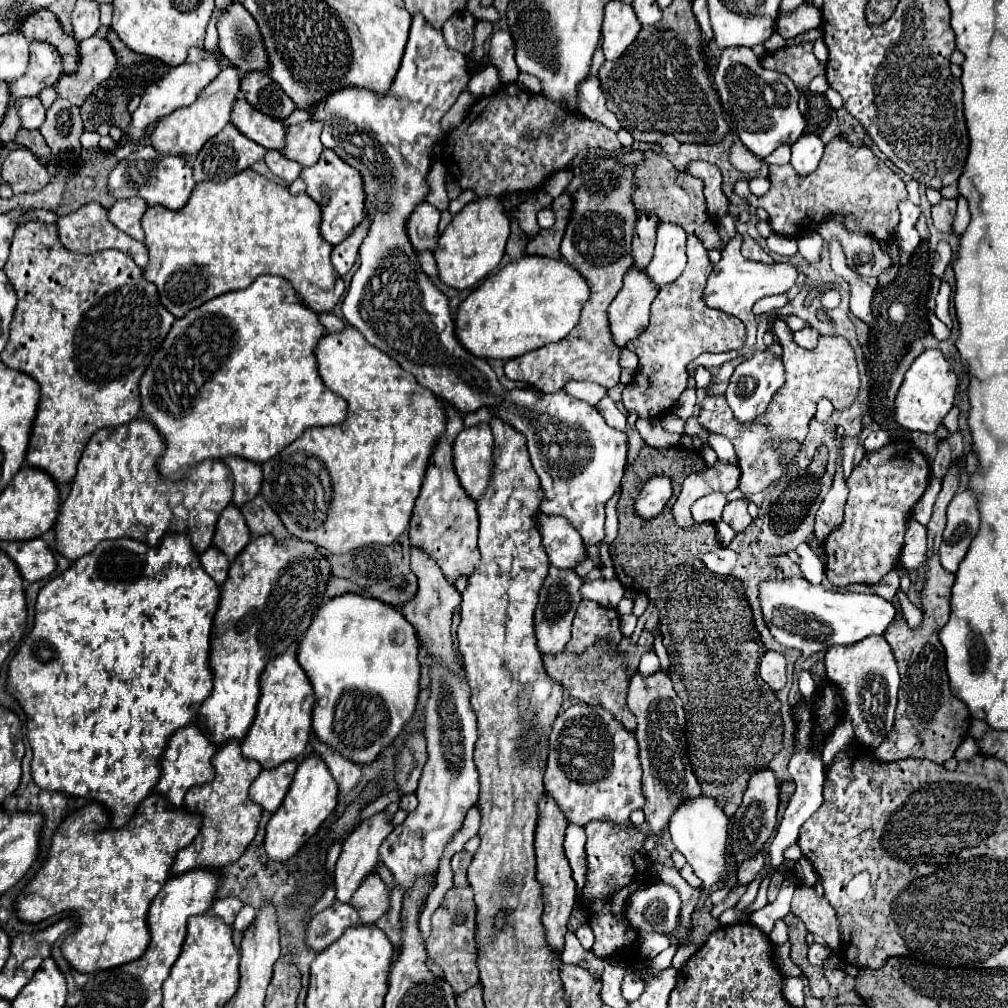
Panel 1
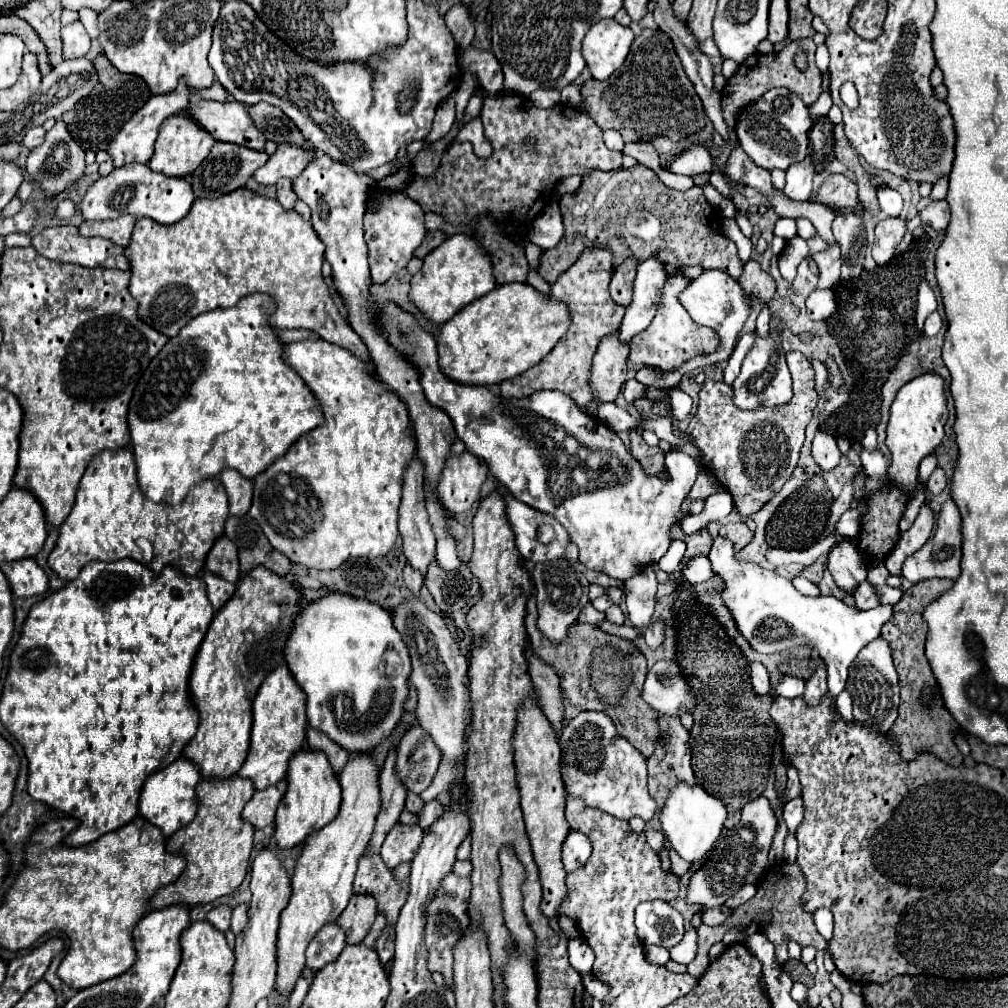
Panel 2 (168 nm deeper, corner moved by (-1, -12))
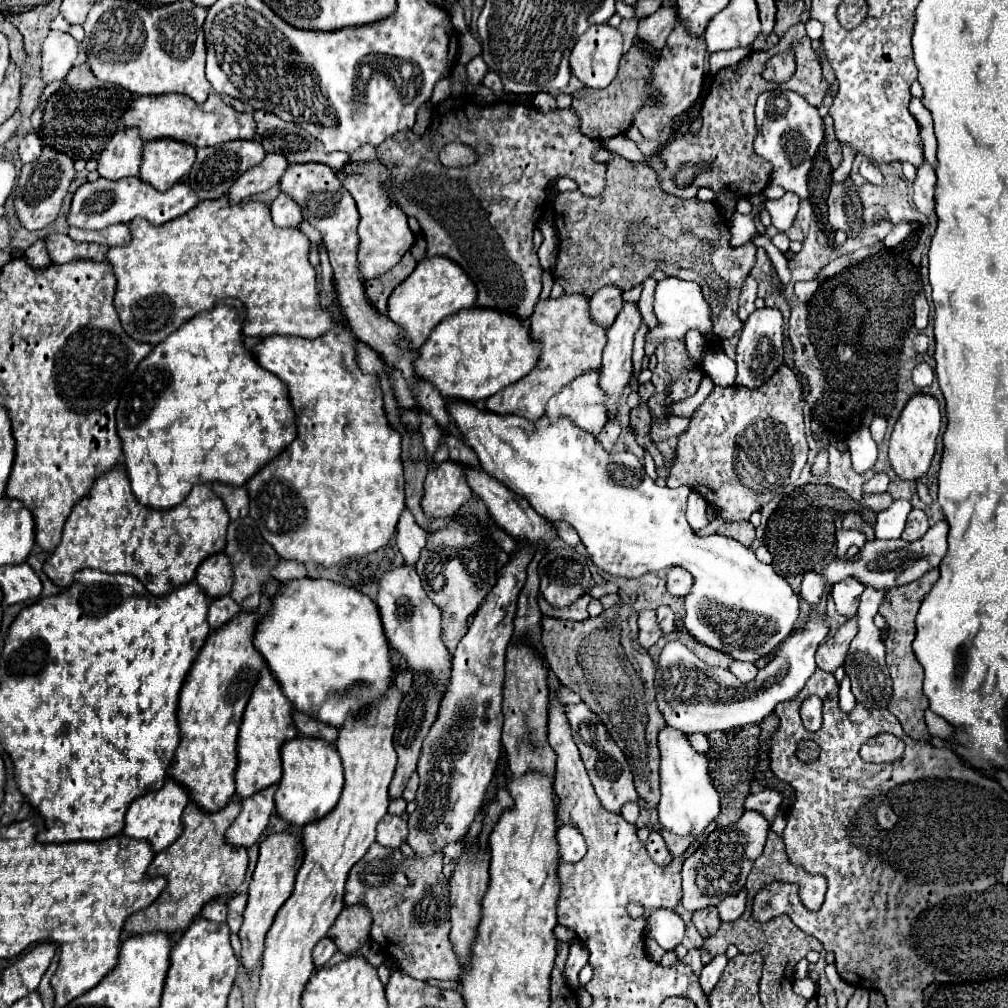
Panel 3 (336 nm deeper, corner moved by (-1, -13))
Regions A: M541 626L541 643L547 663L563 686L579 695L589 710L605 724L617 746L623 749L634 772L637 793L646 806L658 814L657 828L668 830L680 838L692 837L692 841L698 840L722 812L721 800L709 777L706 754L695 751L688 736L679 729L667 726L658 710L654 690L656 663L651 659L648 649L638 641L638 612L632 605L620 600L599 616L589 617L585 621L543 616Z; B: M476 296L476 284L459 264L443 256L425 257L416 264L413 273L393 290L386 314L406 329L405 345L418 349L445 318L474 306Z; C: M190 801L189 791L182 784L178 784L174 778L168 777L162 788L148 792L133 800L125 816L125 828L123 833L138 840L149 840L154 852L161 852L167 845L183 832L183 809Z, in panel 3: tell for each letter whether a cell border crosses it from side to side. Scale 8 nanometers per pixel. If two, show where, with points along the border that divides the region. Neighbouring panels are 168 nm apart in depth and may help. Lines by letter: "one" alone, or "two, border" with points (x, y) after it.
A: two, border (666, 725), (658, 733), (657, 737), (660, 755), (659, 799), (655, 809)
B: one
C: one

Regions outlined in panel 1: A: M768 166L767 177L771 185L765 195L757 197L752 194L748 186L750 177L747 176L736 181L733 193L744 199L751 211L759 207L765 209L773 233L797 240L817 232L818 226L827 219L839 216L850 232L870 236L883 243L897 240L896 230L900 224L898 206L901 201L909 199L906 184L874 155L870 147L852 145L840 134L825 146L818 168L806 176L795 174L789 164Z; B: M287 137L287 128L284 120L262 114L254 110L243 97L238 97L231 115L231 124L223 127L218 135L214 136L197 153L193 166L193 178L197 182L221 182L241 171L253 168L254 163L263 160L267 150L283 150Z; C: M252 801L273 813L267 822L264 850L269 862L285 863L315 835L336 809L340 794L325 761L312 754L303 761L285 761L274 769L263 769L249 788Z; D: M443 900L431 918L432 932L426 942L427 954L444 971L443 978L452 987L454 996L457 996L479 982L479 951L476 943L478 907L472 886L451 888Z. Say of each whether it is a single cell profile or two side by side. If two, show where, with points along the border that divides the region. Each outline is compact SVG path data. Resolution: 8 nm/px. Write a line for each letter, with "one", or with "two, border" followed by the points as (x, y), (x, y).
A: one
B: two, border (230, 124), (233, 124), (241, 132), (267, 149)
C: two, border (299, 762), (295, 768), (291, 785), (273, 814)
D: one

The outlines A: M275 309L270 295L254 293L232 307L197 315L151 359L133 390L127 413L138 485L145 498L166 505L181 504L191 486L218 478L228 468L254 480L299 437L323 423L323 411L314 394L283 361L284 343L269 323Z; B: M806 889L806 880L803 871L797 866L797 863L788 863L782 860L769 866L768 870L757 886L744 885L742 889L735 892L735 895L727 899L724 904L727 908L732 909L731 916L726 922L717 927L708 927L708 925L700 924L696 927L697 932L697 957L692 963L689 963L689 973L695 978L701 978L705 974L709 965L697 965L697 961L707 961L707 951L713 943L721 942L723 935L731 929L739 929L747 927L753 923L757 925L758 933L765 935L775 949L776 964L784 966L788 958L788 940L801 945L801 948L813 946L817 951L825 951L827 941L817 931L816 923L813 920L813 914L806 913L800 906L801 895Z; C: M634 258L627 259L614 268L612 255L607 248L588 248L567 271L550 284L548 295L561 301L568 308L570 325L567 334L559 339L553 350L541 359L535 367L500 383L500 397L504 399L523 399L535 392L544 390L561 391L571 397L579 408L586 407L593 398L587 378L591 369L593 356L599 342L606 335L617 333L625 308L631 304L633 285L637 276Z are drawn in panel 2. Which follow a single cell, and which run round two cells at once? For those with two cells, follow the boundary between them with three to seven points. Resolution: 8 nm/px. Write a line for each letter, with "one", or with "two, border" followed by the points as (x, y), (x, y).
A: one
B: two, border (756, 886), (753, 896), (747, 902), (732, 910)
C: two, border (614, 268), (608, 282), (608, 294), (617, 303), (625, 307)

